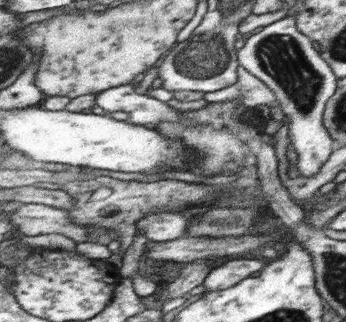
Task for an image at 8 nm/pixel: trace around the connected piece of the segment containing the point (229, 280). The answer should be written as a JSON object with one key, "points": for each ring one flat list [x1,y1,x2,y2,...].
{"points":[[234,259,217,268,212,267,203,282,205,292,228,289,238,282,252,277,265,268,262,260]]}

